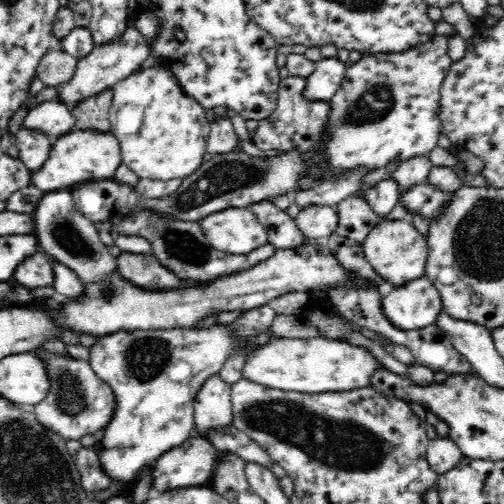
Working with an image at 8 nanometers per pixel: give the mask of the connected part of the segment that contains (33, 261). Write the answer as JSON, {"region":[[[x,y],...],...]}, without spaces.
{"region":[[[36,251],[16,268],[13,279],[30,290],[53,287],[54,269],[52,269],[50,259],[44,253]]]}

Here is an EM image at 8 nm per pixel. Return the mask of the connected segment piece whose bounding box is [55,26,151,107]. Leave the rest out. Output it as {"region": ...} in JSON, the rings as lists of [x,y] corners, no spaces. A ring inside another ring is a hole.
{"region":[[[128,26],[118,40],[110,44],[96,45],[88,56],[77,59],[74,76],[66,84],[55,87],[58,89],[56,99],[71,107],[86,100],[88,96],[111,90],[118,82],[139,70],[142,62],[150,56],[150,43],[135,26]]]}

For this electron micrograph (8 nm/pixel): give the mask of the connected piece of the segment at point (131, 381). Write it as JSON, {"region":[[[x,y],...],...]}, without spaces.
{"region":[[[214,325],[205,329],[193,329],[193,328],[171,328],[171,329],[158,329],[158,330],[143,330],[143,331],[118,331],[112,335],[104,335],[95,338],[95,343],[89,348],[89,361],[94,369],[94,372],[106,383],[110,388],[114,397],[116,397],[116,408],[114,408],[114,414],[112,414],[112,420],[106,424],[104,429],[103,439],[96,444],[96,450],[98,453],[98,460],[100,461],[100,467],[104,469],[104,473],[108,473],[110,478],[116,480],[118,483],[131,484],[135,482],[135,479],[139,476],[141,470],[150,466],[159,456],[162,456],[168,450],[180,446],[189,436],[192,429],[195,428],[194,420],[194,398],[204,380],[208,380],[208,376],[212,374],[219,374],[220,368],[224,366],[226,358],[232,356],[238,348],[238,337],[234,335],[232,327],[230,325]]]}

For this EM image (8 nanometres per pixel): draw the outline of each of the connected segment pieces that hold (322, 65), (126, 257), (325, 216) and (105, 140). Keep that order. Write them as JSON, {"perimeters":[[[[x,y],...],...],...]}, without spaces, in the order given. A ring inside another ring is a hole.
{"perimeters":[[[[337,57],[320,59],[311,76],[306,78],[306,90],[303,95],[308,100],[329,102],[342,85],[346,66]]],[[[123,251],[116,257],[119,274],[142,289],[182,289],[208,285],[210,281],[194,282],[180,279],[160,264],[154,253],[136,254]]],[[[338,205],[306,206],[298,209],[295,223],[304,236],[312,240],[325,240],[338,228]]],[[[92,129],[72,130],[55,138],[49,158],[40,170],[31,174],[31,180],[42,192],[54,192],[60,189],[72,189],[81,183],[96,180],[112,180],[116,176],[116,168],[122,164],[120,142],[111,132],[103,133]]]]}

